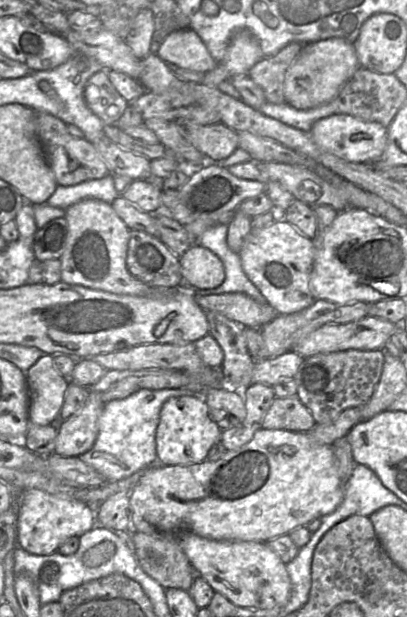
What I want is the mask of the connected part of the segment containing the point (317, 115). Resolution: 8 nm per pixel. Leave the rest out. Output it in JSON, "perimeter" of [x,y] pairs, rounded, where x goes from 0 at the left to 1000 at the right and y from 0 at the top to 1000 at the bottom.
{"perimeter":[[[703,165],[683,170],[651,167],[634,180],[654,190],[759,216],[776,196],[821,186],[823,173],[801,167],[767,177],[732,178],[710,172]]]}

